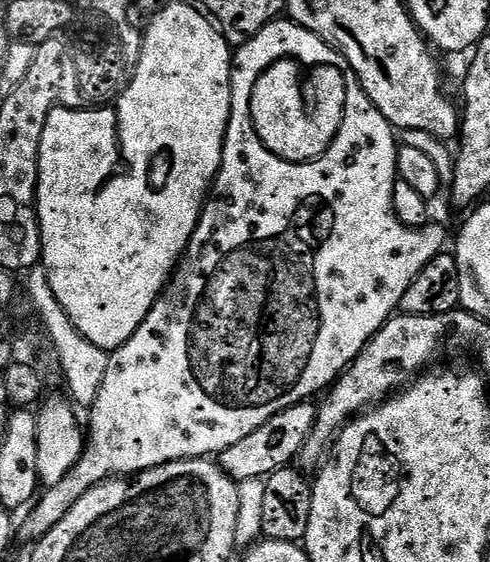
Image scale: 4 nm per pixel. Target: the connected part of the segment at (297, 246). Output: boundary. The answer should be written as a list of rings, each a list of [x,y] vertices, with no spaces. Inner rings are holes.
[[[280,17],[266,24],[253,39],[247,39],[242,46],[235,48],[232,60],[232,112],[228,122],[228,132],[224,138],[220,172],[212,181],[210,194],[203,211],[200,212],[198,225],[194,229],[188,248],[180,256],[179,264],[172,278],[169,279],[168,286],[156,298],[156,303],[142,321],[142,325],[138,325],[134,337],[130,337],[130,341],[126,341],[117,351],[111,352],[108,356],[109,364],[106,365],[106,375],[102,379],[96,400],[87,412],[86,442],[75,467],[68,471],[67,477],[61,483],[47,488],[27,512],[29,515],[24,523],[24,531],[28,535],[33,535],[33,540],[39,541],[46,533],[50,533],[50,529],[54,529],[54,525],[58,525],[62,517],[66,517],[66,513],[75,505],[78,497],[85,495],[95,483],[103,483],[104,480],[113,477],[136,475],[140,471],[154,469],[158,465],[166,465],[170,461],[215,456],[230,445],[242,441],[242,437],[250,437],[250,433],[254,433],[258,425],[262,425],[278,412],[285,411],[296,403],[311,400],[316,397],[312,395],[318,394],[319,396],[325,389],[331,388],[332,384],[347,371],[348,366],[360,356],[360,350],[384,328],[384,324],[393,315],[397,314],[402,301],[402,293],[410,289],[410,281],[414,281],[414,277],[422,273],[422,269],[435,255],[445,250],[444,242],[447,241],[448,235],[442,228],[435,227],[435,225],[407,227],[402,225],[402,221],[398,221],[392,208],[393,180],[391,178],[376,179],[376,167],[395,168],[398,135],[392,124],[386,121],[386,117],[382,117],[382,113],[379,113],[370,101],[370,97],[362,89],[354,72],[348,75],[348,112],[342,121],[342,130],[336,133],[336,137],[330,137],[330,144],[323,148],[324,155],[310,160],[309,163],[287,163],[286,160],[279,159],[272,152],[275,150],[269,144],[259,140],[258,133],[253,131],[249,123],[250,81],[252,77],[260,73],[261,68],[267,66],[267,63],[285,53],[301,56],[309,62],[319,60],[320,62],[340,63],[344,60],[329,43],[322,41],[317,35],[310,33],[306,28],[300,27],[287,17]]]

